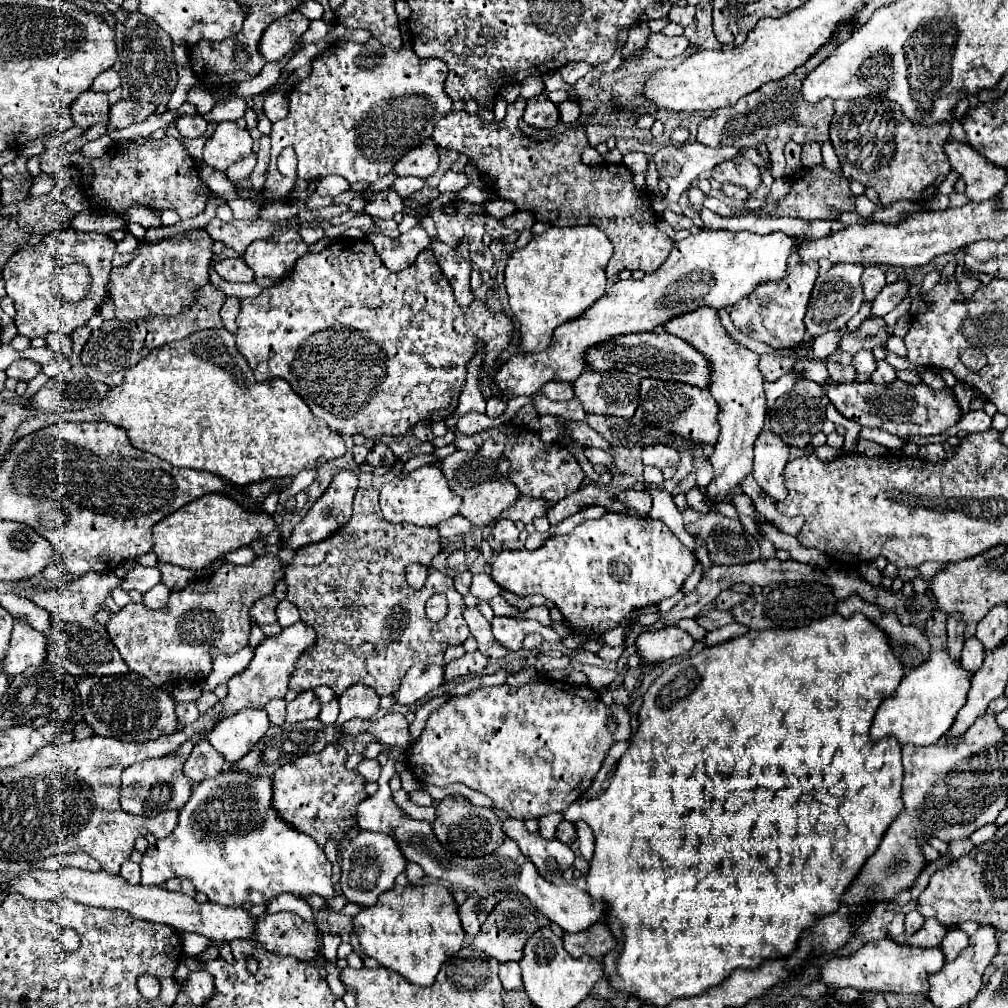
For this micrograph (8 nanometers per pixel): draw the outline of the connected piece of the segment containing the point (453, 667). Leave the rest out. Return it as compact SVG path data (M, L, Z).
M475 650L475 652L465 654L463 658L459 658L459 660L451 662L451 664L447 664L443 678L445 678L445 682L449 682L449 680L461 678L461 676L479 674L479 672L485 670L485 666L487 666L487 658L485 658L479 650Z

